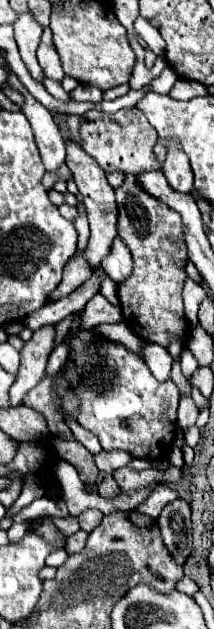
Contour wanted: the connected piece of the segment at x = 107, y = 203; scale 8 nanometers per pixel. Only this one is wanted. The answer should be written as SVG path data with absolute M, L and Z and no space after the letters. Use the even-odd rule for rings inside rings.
M66 141L66 165L70 169L78 190L83 195L83 203L86 207L87 217L89 221L90 236L86 247L86 263L90 269L100 267L102 259L110 253L112 249L112 241L118 235L116 223L118 223L118 209L116 209L116 197L114 197L114 189L108 185L106 181L106 173L102 171L102 167L74 141Z

